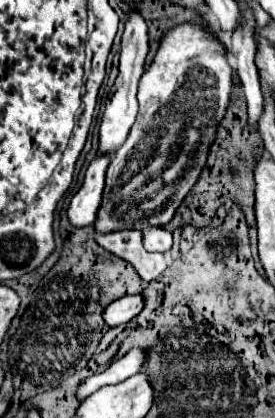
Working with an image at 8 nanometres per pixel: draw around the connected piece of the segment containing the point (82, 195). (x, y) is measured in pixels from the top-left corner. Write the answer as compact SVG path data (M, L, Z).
M95 157L91 165L87 167L85 179L81 189L73 195L69 209L67 209L67 219L73 227L85 227L95 221L95 213L101 203L101 193L105 185L105 171L109 165L109 157Z

